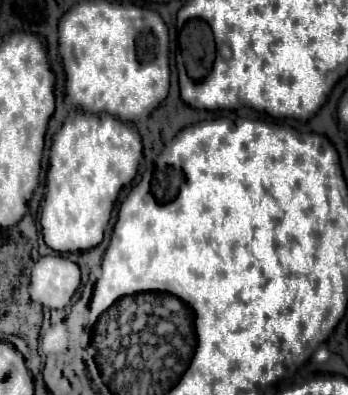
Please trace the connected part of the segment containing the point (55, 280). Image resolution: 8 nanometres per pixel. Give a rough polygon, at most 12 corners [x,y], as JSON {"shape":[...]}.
{"shape":[[41,257],[29,295],[43,309],[63,309],[79,287],[79,267]]}

